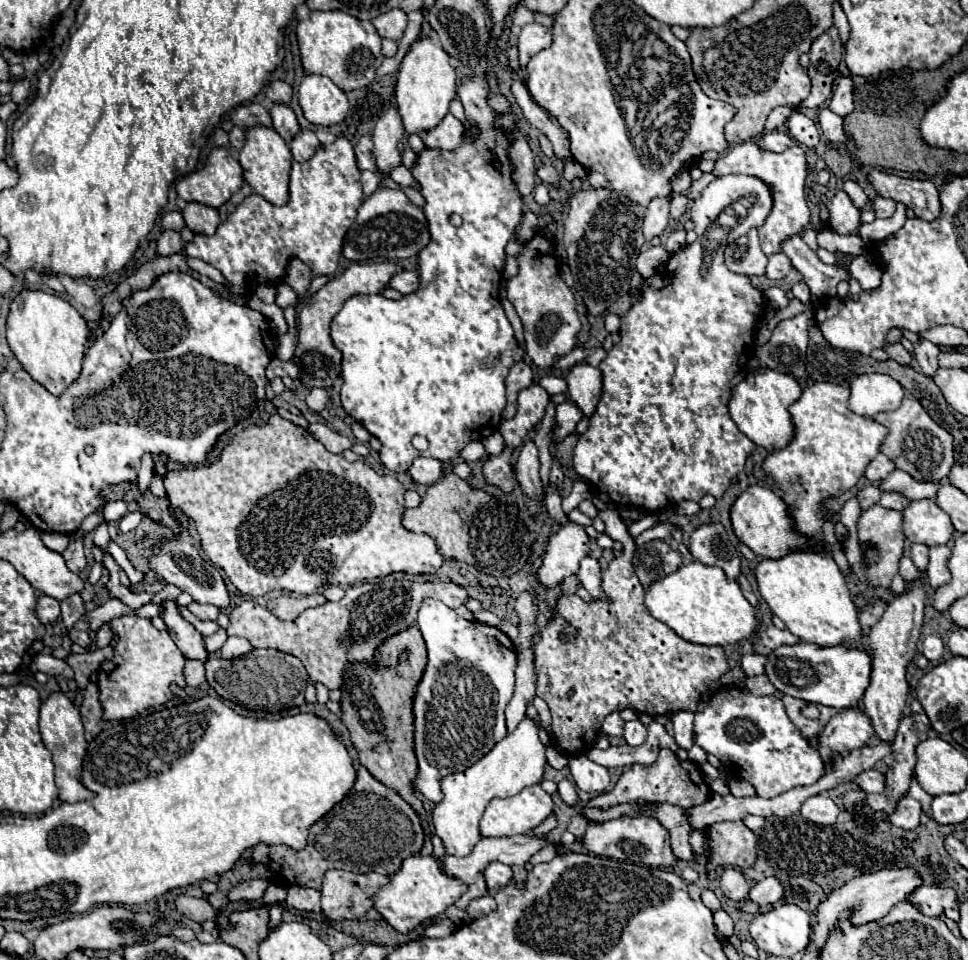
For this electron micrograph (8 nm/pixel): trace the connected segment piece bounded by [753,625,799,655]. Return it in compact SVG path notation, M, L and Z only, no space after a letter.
M771 625L771 627L765 629L763 635L759 635L757 639L753 639L753 651L759 653L759 655L767 655L773 649L777 649L779 645L793 645L797 641L799 639L791 631L787 631L787 629L779 631L775 625Z

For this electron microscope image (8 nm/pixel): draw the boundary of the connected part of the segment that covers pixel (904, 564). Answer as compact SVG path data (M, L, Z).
M909 557L901 559L901 567L899 567L899 575L903 577L905 583L913 583L921 577L921 571L915 567L915 563Z

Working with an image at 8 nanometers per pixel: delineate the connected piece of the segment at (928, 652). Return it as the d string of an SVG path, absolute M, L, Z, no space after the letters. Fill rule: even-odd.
M927 635L923 639L923 655L929 659L929 661L939 661L943 657L943 651L945 651L945 645L939 637L935 635Z

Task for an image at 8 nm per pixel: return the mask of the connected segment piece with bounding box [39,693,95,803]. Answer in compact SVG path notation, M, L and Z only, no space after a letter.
M51 693L49 699L41 705L41 715L39 715L39 731L43 737L43 743L53 755L55 763L55 785L59 787L59 799L65 803L77 803L77 801L87 801L95 797L83 783L81 783L81 765L83 757L87 753L87 741L83 735L83 723L79 709L63 695L63 693Z

